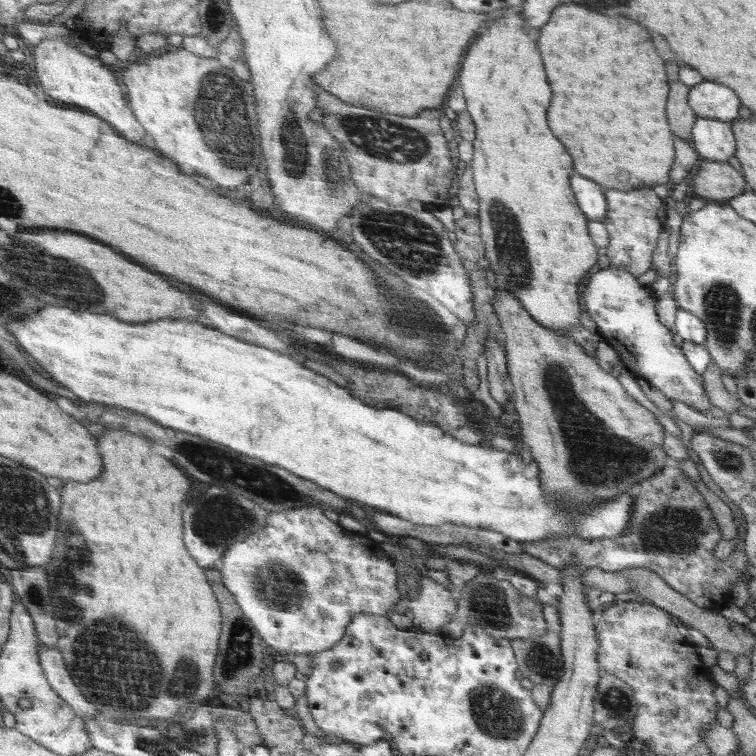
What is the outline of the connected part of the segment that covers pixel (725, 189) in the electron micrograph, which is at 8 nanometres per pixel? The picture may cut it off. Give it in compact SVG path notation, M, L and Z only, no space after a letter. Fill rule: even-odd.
M703 160L690 186L697 196L720 203L744 193L746 183L728 162Z

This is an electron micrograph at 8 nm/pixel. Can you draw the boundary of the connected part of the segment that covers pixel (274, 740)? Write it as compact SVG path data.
M270 695L264 699L252 698L252 704L247 702L245 710L256 722L263 744L275 754L290 753L300 747L306 733L301 720L295 713L279 707L274 699L270 701Z

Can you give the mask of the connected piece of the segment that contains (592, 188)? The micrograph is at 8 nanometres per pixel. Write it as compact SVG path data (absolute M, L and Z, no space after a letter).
M574 174L574 196L577 196L578 204L581 205L581 211L592 220L602 221L605 218L606 198L602 192L602 186L594 184L592 180Z

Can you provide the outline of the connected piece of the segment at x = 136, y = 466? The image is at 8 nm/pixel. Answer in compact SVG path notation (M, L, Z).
M124 428L118 431L104 430L100 444L102 444L102 456L106 456L106 476L100 476L98 480L92 480L88 484L80 484L74 480L64 484L60 492L66 504L62 504L62 540L58 540L58 556L54 556L54 562L50 561L42 566L48 575L53 595L61 598L55 612L55 619L59 623L56 649L62 653L67 668L74 682L83 692L83 696L94 704L98 713L121 722L136 720L136 718L150 718L152 722L175 722L179 717L176 714L182 713L180 712L182 706L192 708L192 704L198 706L202 700L210 700L210 696L214 696L214 688L216 688L214 665L220 650L222 619L216 594L208 584L206 568L198 566L192 560L192 556L184 548L184 538L182 538L184 536L182 510L186 508L186 500L190 500L190 488L194 488L194 480L190 480L190 476L186 476L186 472L182 472L182 468L178 468L174 460L166 460L166 456L154 454L150 450L148 438L130 434L129 431L124 432Z

